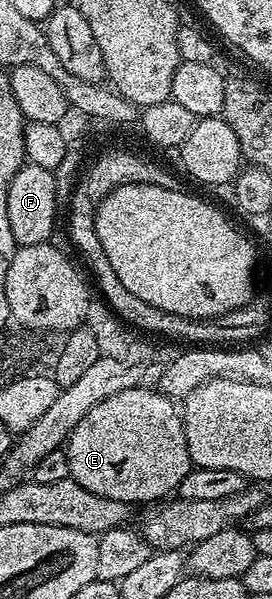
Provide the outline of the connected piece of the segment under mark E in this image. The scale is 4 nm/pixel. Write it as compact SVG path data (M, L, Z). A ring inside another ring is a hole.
M139 384L100 400L66 439L70 477L96 496L135 504L154 504L177 491L192 463L179 407L161 390Z

